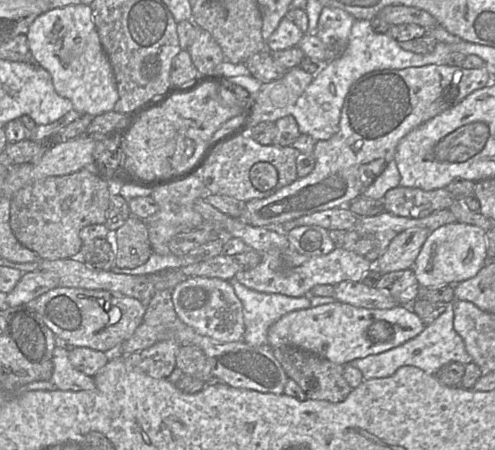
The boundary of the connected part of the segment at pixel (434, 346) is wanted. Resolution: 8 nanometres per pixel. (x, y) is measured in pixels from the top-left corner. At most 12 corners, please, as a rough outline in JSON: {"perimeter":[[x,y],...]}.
{"perimeter":[[453,302],[416,337],[355,359],[364,380],[404,366],[435,375],[472,362],[455,331]]}

